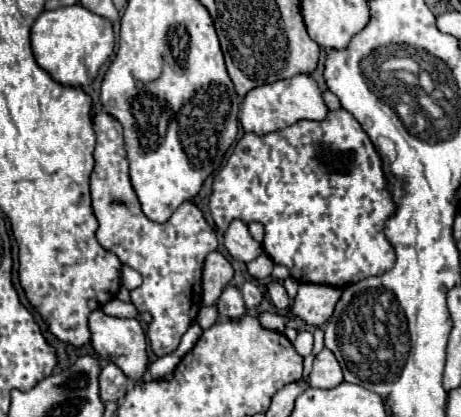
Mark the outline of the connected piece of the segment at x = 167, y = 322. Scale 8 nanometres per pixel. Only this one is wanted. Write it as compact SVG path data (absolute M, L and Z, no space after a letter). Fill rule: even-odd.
M101 112L93 118L93 128L97 146L95 168L91 174L91 206L99 220L97 240L105 250L117 254L121 264L143 274L143 284L131 292L131 302L139 312L151 312L153 320L147 328L151 348L157 356L167 356L177 350L181 336L199 314L201 270L205 256L211 250L217 250L217 234L193 202L181 204L165 224L147 220L131 188L121 124L117 124L113 116Z

